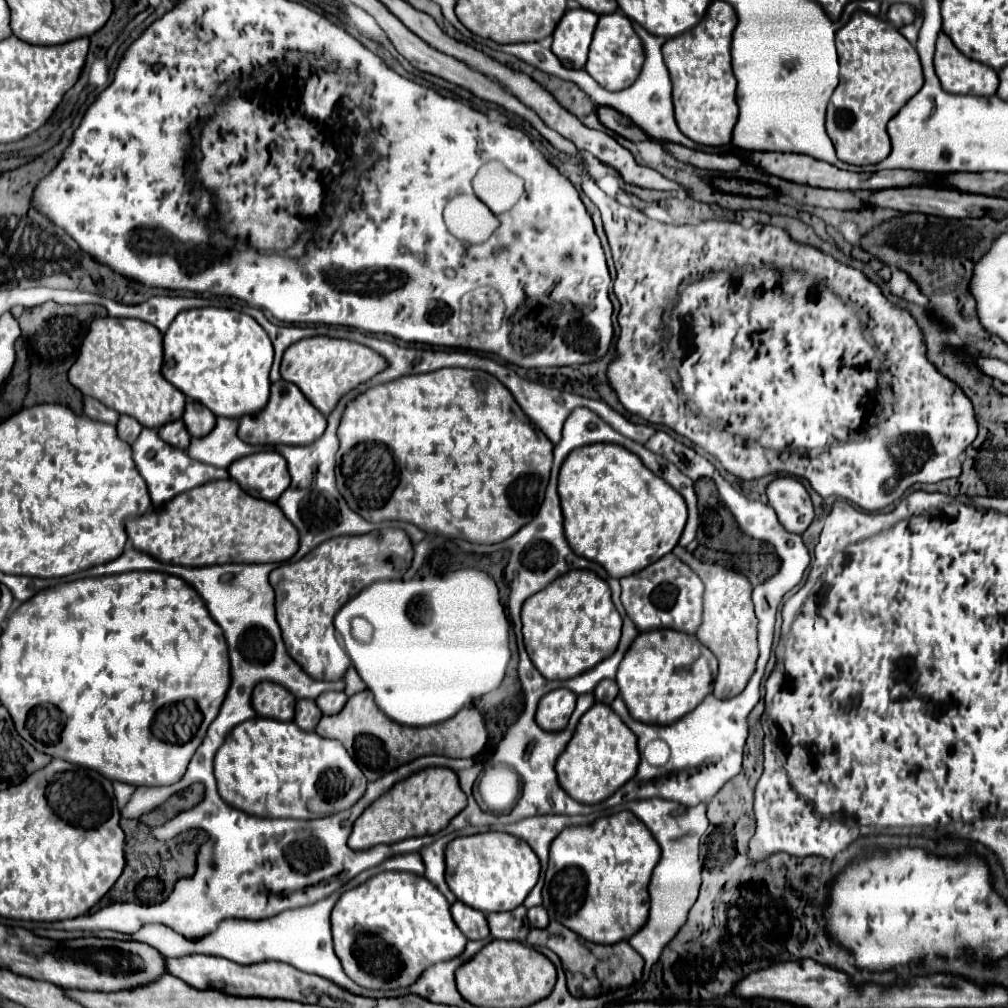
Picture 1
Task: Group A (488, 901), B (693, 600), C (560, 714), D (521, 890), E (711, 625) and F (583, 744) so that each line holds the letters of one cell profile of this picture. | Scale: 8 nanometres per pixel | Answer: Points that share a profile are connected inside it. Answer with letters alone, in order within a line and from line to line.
A D
B
C
E
F

